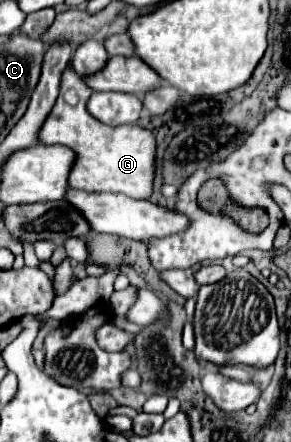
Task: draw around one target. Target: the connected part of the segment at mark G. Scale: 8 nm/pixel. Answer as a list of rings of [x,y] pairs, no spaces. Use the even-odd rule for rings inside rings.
[[[69,65],[61,79],[61,95],[45,119],[45,125],[41,129],[41,143],[53,145],[67,145],[77,153],[77,161],[73,165],[69,185],[79,191],[87,193],[123,193],[133,199],[149,199],[153,193],[153,179],[155,179],[155,149],[157,141],[155,135],[149,129],[143,129],[139,125],[119,125],[119,127],[107,127],[101,121],[97,121],[87,111],[87,99],[91,97],[91,87],[75,73],[75,69]],[[75,89],[77,91],[77,105],[69,105],[65,101],[65,91]]]

